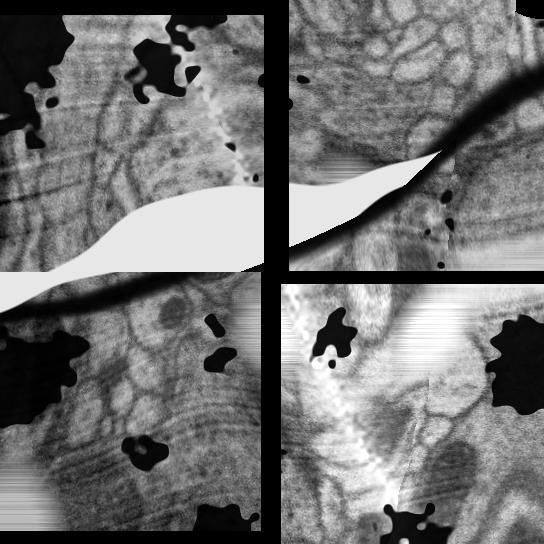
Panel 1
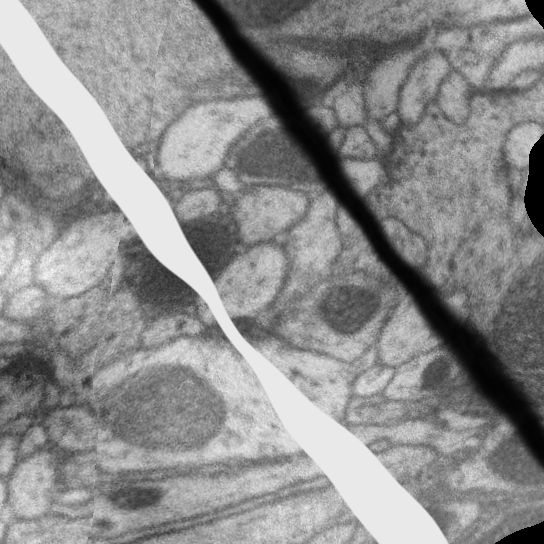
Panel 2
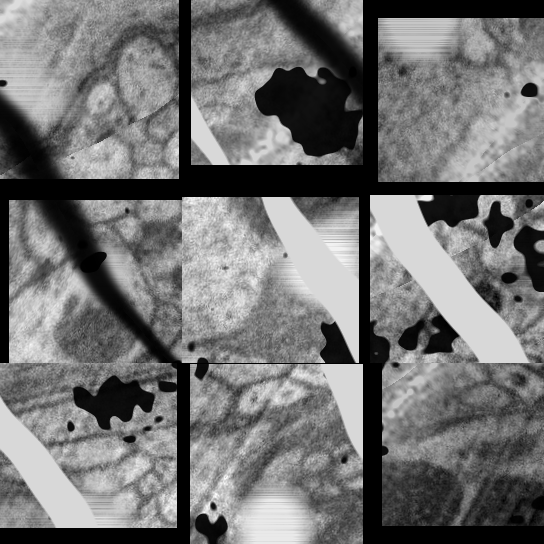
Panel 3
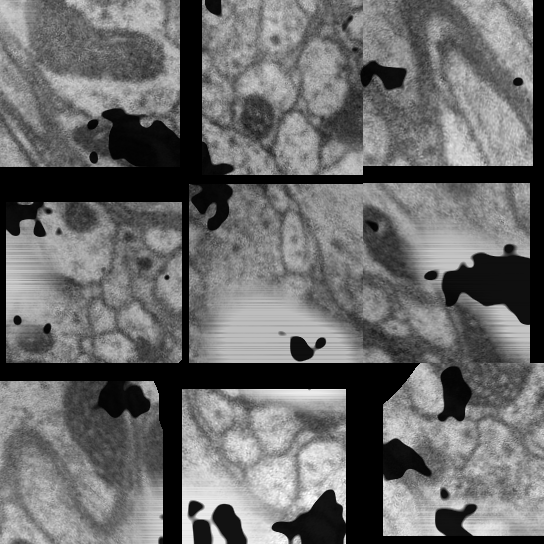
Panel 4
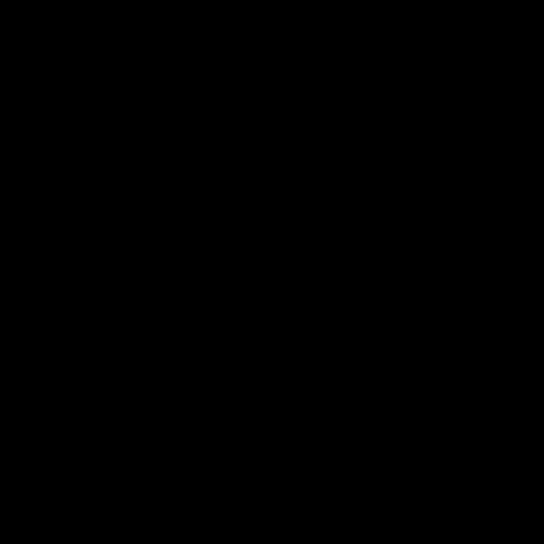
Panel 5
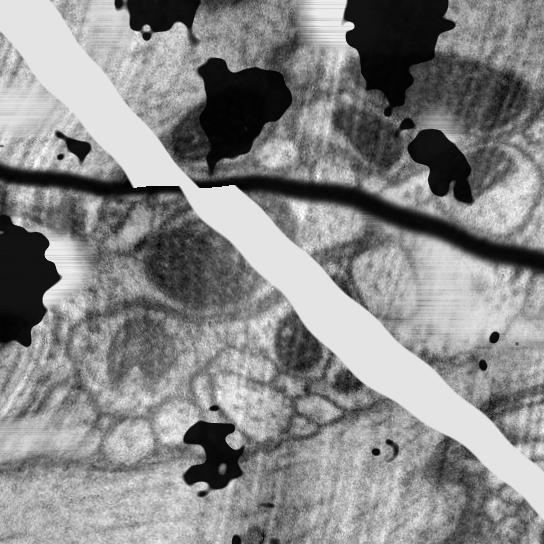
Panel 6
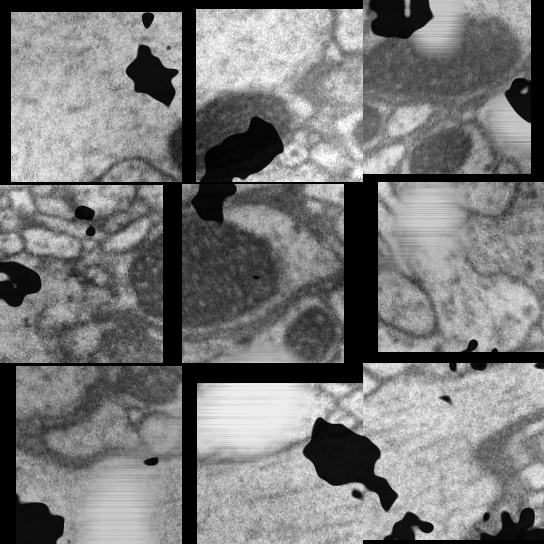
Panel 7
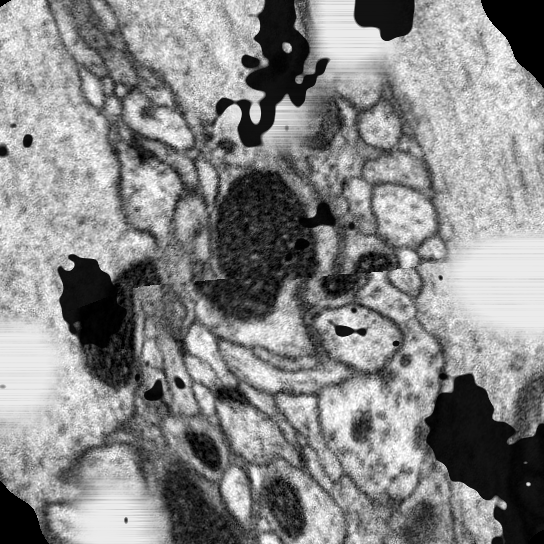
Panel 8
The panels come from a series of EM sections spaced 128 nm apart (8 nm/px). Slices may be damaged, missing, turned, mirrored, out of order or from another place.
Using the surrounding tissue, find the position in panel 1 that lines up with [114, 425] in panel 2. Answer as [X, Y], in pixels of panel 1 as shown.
[258, 100]

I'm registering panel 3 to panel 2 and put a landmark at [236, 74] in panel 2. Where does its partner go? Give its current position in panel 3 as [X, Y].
[257, 48]

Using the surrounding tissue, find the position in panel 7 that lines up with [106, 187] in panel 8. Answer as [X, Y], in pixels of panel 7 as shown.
[105, 168]

